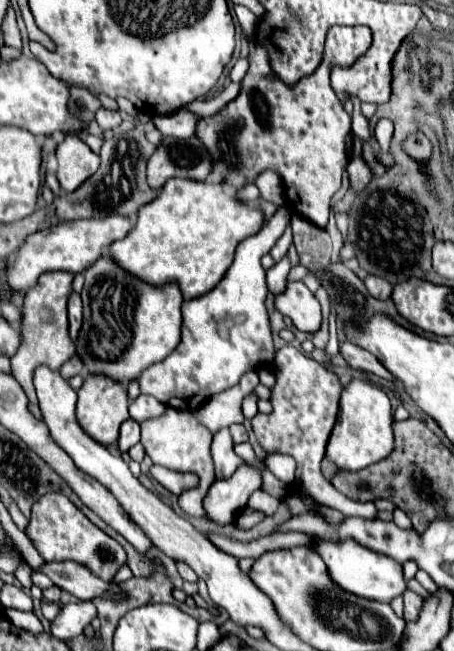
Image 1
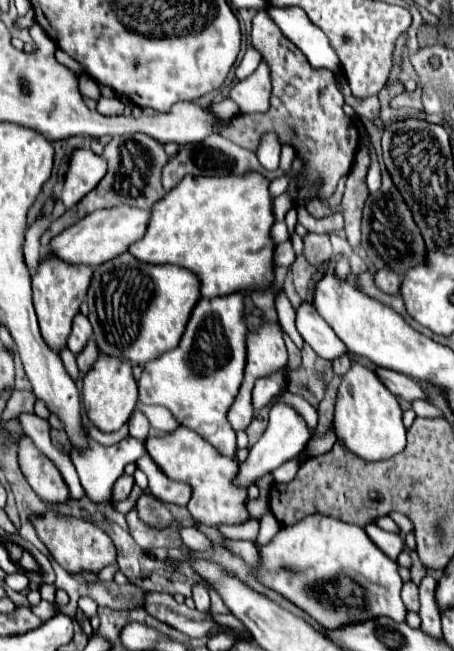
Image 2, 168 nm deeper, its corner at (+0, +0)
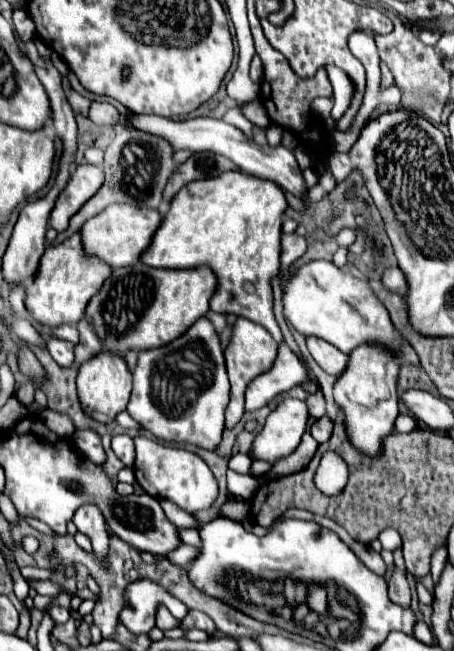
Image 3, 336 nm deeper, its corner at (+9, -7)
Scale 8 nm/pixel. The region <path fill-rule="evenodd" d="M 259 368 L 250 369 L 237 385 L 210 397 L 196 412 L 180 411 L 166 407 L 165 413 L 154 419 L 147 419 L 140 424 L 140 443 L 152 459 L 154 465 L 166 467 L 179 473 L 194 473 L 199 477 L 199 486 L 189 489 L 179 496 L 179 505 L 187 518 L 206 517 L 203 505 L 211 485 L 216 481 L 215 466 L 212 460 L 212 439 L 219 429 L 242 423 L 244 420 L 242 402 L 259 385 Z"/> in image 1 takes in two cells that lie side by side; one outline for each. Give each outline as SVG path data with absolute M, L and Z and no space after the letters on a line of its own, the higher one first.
M259 368L250 369L237 385L210 397L200 409L193 412L201 425L215 434L219 429L242 423L244 420L242 402L259 385Z
M166 407L165 413L154 419L147 419L140 424L140 443L152 459L154 465L166 467L179 473L194 473L199 477L199 486L189 489L179 496L179 505L187 518L206 517L203 505L211 485L216 481L215 466L212 460L213 433L201 425L192 411L180 411Z

